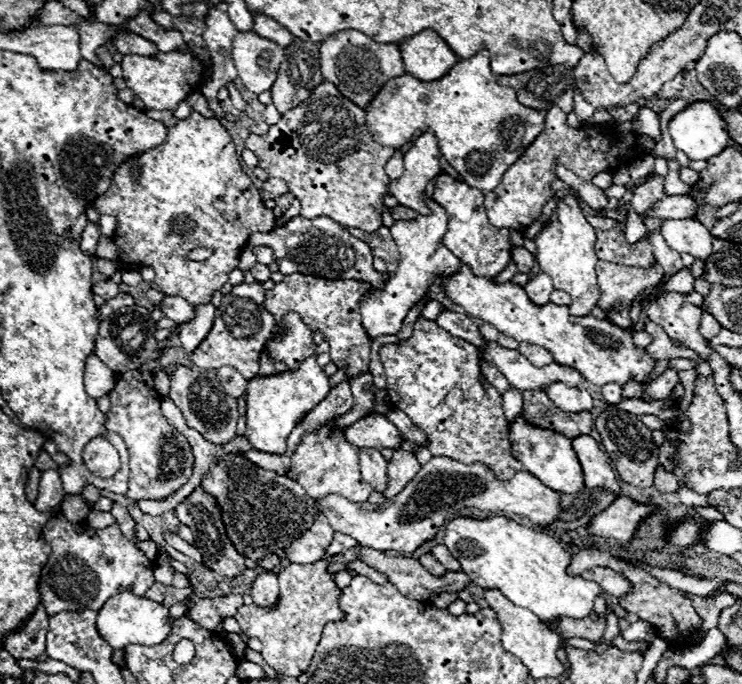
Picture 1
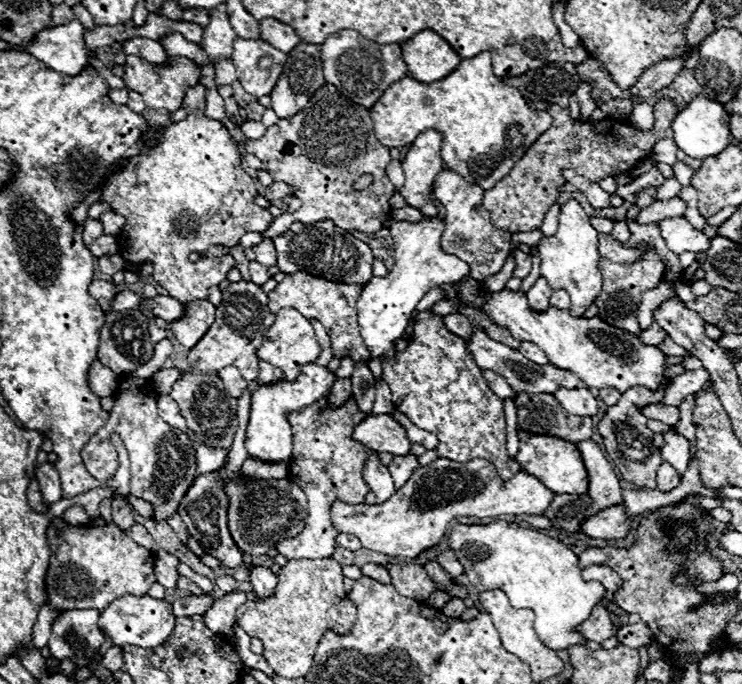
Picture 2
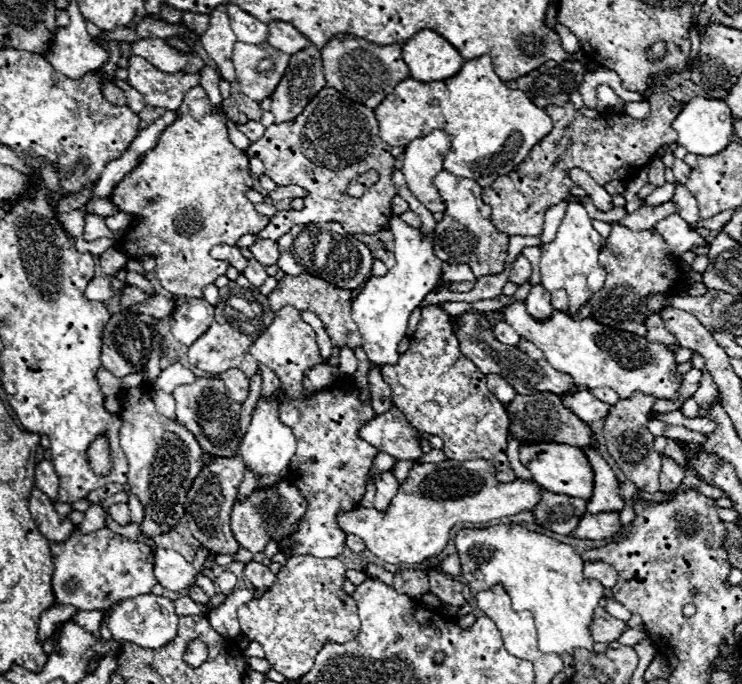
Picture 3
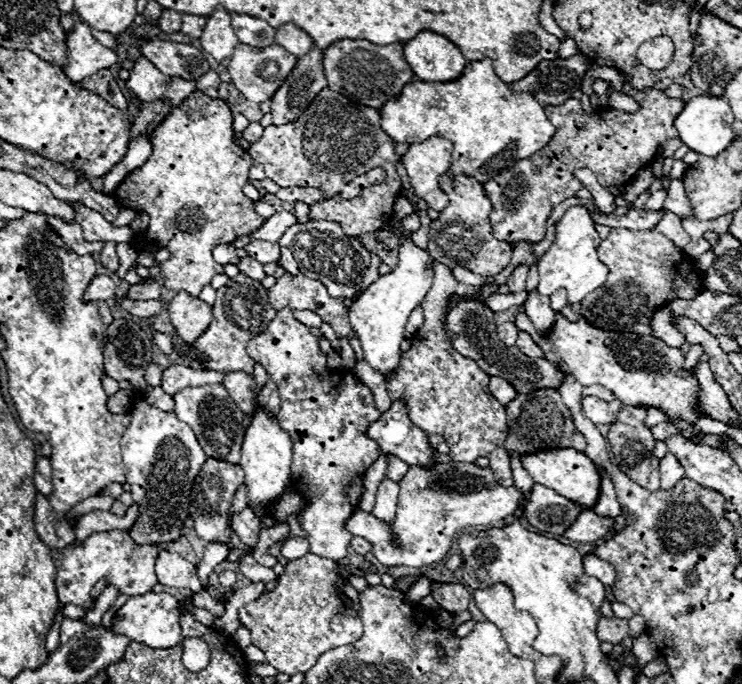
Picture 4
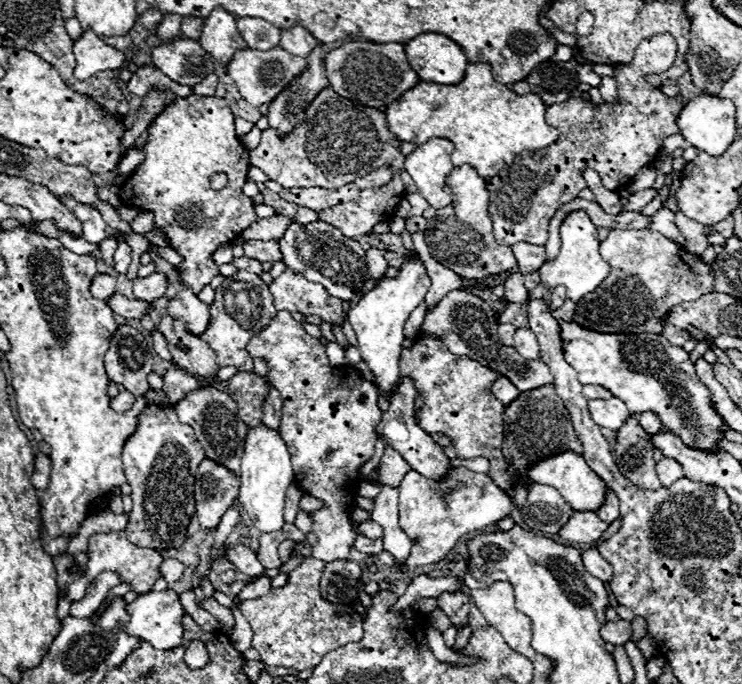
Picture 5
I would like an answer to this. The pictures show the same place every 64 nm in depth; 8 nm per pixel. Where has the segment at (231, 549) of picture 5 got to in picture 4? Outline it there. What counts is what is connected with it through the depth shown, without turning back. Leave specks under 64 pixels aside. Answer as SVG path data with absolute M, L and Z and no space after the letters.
M246 552L246 554L238 560L238 566L240 566L240 572L242 572L246 578L250 578L252 582L266 582L266 584L268 584L268 582L276 580L274 570L262 566L262 564L258 564L258 562L252 558L250 552Z

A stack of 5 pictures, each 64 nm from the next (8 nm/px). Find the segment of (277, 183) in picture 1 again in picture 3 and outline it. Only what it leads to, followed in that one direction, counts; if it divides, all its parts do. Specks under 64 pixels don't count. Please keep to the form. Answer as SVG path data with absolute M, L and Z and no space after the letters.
M278 186L278 190L270 192L268 196L272 200L284 200L284 198L294 200L294 198L306 198L308 192L304 192L304 188L300 188L300 186Z

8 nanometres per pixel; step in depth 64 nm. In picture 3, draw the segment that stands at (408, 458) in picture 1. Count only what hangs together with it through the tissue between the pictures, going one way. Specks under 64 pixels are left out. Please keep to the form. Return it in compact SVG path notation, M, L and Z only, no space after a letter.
M397 460L391 472L401 484L407 478L408 472L410 472L413 465L414 462L411 460Z

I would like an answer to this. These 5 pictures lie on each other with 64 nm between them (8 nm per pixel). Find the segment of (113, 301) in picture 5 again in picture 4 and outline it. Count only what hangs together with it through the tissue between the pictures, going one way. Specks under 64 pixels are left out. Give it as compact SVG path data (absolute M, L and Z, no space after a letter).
M128 296L120 298L118 304L120 304L122 310L126 310L128 314L138 316L138 318L156 316L156 314L160 314L160 310L164 308L162 300L146 300L146 302L140 302L140 300L128 300Z

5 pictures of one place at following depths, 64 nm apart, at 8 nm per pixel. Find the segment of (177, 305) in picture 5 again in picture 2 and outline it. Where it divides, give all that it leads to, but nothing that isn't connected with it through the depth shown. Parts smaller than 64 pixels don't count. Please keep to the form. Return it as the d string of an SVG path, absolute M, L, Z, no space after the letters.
M192 300L192 304L184 304L184 308L188 308L184 320L170 324L170 332L182 346L192 348L212 326L216 306L212 306L208 300Z

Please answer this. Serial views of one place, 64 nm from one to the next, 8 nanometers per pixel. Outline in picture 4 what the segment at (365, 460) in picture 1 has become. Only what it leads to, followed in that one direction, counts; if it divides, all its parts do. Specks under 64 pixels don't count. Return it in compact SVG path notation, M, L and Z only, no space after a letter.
M384 478L378 486L378 492L376 492L376 504L374 504L374 510L372 514L378 518L378 520L384 520L388 524L394 522L396 518L396 504L398 504L398 484Z

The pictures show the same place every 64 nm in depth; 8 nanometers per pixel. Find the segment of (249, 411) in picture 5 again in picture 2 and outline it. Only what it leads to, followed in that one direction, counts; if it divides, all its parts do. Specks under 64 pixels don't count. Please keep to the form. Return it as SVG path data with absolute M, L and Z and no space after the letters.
M226 366L226 368L222 368L222 370L218 372L218 376L222 378L224 388L226 388L226 392L228 392L230 396L240 398L240 396L244 394L244 390L246 390L246 386L248 386L248 382L242 378L240 370L236 370L234 366Z

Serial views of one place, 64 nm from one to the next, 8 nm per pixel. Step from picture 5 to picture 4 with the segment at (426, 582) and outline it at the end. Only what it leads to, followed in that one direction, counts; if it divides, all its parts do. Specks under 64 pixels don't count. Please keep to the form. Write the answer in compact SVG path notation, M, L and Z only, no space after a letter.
M418 576L416 578L416 584L404 594L404 598L406 598L406 602L410 602L410 604L416 604L418 600L422 600L424 596L428 596L430 592L432 592L432 580L430 578L426 578L426 576Z

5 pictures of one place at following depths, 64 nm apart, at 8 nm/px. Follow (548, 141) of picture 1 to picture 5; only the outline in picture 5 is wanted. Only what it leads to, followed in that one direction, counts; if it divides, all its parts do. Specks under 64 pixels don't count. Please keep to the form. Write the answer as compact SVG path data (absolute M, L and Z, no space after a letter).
M656 34L648 40L642 40L636 48L636 56L630 64L616 64L614 66L614 80L618 86L618 102L614 104L592 104L584 98L570 98L562 104L552 104L546 108L546 122L560 130L560 136L556 144L548 148L540 148L536 152L522 152L512 162L512 168L502 168L494 178L486 180L486 188L490 192L490 220L494 238L498 244L514 246L516 242L528 242L536 246L544 246L548 238L548 224L552 216L556 214L558 206L562 206L568 200L578 198L578 192L586 188L586 180L582 176L584 168L592 168L602 176L602 184L608 190L618 190L632 182L636 172L644 166L648 166L660 152L664 140L672 134L678 134L676 118L680 110L684 108L681 95L676 97L664 96L658 88L648 86L644 76L646 74L658 74L668 70L676 60L676 40L670 34Z

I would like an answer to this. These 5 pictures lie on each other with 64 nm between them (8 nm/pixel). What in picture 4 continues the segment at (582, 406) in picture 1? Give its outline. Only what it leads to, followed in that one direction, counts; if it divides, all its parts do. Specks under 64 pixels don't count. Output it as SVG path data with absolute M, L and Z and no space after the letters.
M586 396L582 406L584 406L584 416L586 418L590 418L594 424L606 424L606 426L616 422L616 418L618 418L618 414L622 410L620 400L604 402L604 400L594 398L594 396Z

